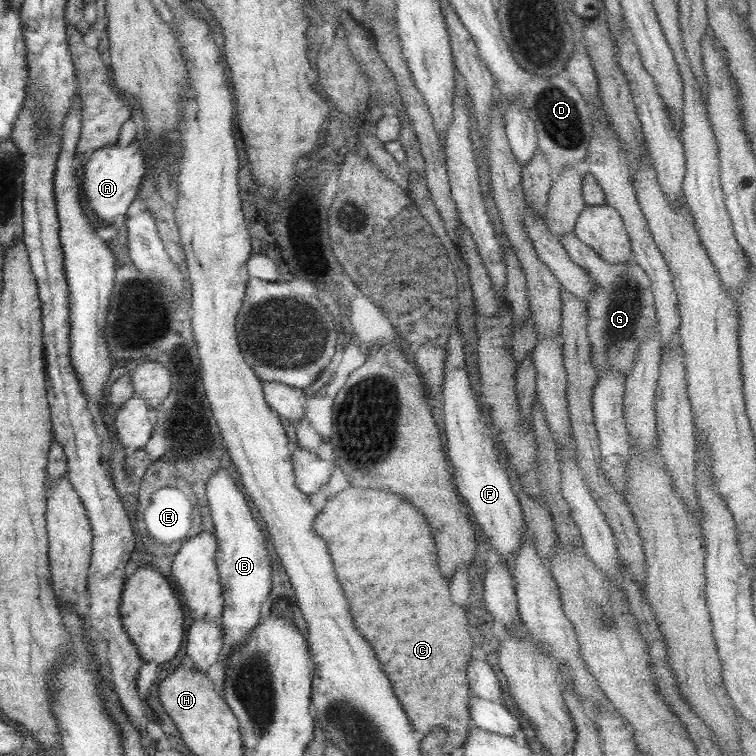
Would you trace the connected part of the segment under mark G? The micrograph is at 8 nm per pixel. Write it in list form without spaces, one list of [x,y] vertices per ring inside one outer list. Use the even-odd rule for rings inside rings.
[[[573,231],[562,234],[559,240],[568,257],[586,272],[593,283],[586,302],[586,333],[591,364],[597,373],[616,370],[625,376],[633,366],[639,345],[648,336],[648,328],[656,322],[654,296],[649,278],[633,261],[621,265],[609,265],[602,261],[592,248],[576,239]]]

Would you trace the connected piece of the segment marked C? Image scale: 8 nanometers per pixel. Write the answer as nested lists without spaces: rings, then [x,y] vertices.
[[[348,484],[348,486],[340,490],[337,494],[330,494],[329,498],[326,498],[323,508],[317,513],[312,530],[326,544],[331,564],[333,564],[333,570],[335,570],[335,576],[337,576],[337,582],[339,582],[339,586],[343,590],[343,596],[347,598],[347,606],[349,606],[349,614],[351,614],[353,626],[359,630],[359,634],[363,638],[367,638],[367,642],[369,642],[369,646],[371,646],[377,662],[383,666],[383,672],[387,674],[387,680],[391,682],[391,690],[395,690],[395,698],[403,706],[403,712],[405,712],[411,728],[421,735],[429,734],[434,728],[441,728],[444,730],[444,734],[447,734],[451,738],[451,742],[443,742],[445,743],[445,750],[449,752],[449,750],[453,751],[463,746],[470,727],[468,702],[470,701],[471,694],[468,681],[465,680],[465,664],[469,660],[469,650],[473,646],[473,640],[469,636],[471,628],[467,628],[469,620],[465,616],[465,610],[461,606],[455,606],[449,600],[447,582],[439,574],[437,564],[435,564],[434,540],[422,514],[418,510],[415,510],[409,502],[405,502],[402,498],[399,498],[398,495],[387,494],[387,492],[385,490],[371,488],[357,488],[356,486]]]

